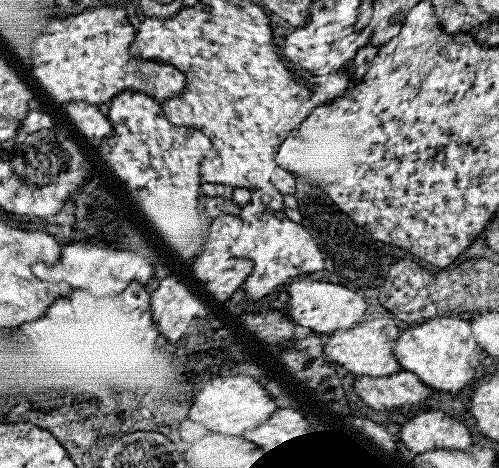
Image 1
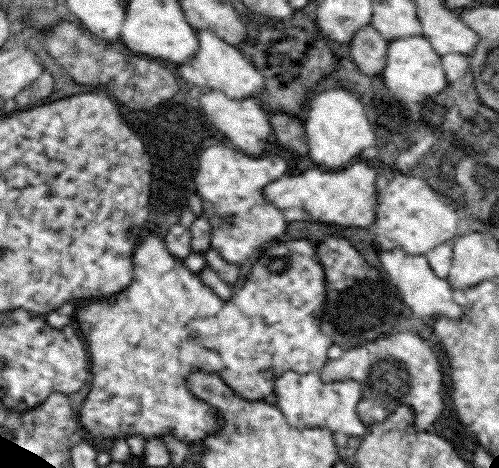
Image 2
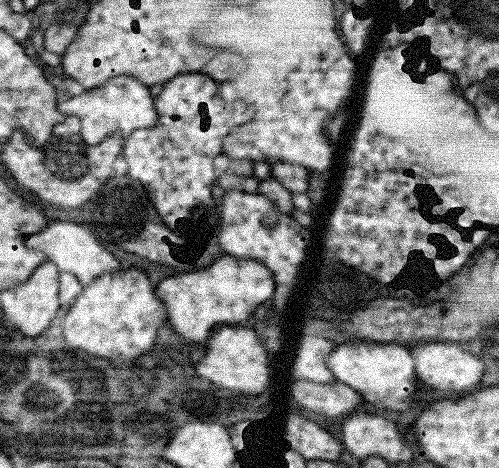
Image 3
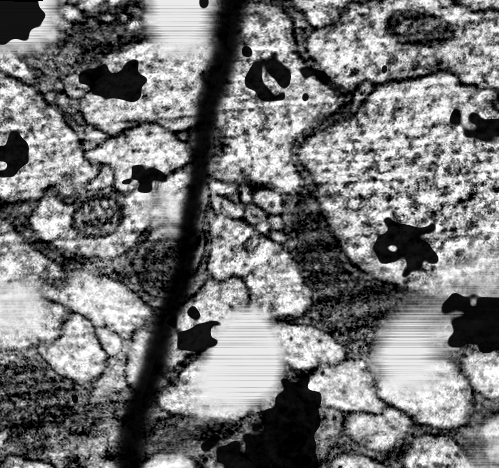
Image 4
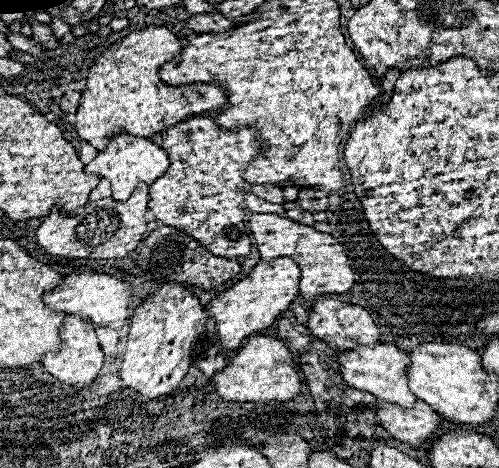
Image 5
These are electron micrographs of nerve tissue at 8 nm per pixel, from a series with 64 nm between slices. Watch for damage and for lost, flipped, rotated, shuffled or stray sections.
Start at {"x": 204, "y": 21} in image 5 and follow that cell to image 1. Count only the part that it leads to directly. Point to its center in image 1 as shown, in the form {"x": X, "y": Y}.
{"x": 150, "y": 8}

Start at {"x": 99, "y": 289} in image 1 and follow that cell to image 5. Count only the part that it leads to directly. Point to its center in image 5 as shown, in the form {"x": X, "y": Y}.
{"x": 106, "y": 301}

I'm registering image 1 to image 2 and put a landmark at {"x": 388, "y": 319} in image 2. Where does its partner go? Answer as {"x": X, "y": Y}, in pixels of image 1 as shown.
{"x": 90, "y": 212}

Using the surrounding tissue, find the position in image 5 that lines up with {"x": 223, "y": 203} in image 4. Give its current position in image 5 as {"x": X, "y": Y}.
{"x": 267, "y": 206}

